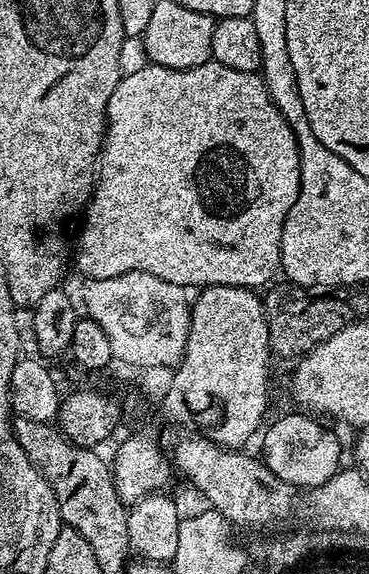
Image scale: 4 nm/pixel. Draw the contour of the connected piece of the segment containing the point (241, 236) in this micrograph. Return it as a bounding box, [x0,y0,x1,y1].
[74,61,300,289]

